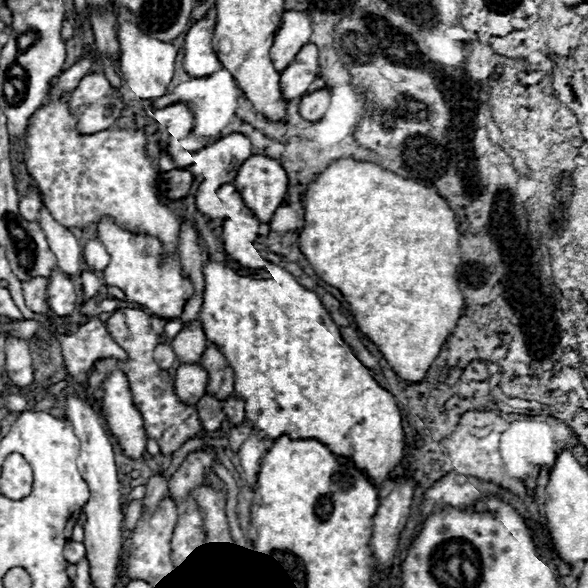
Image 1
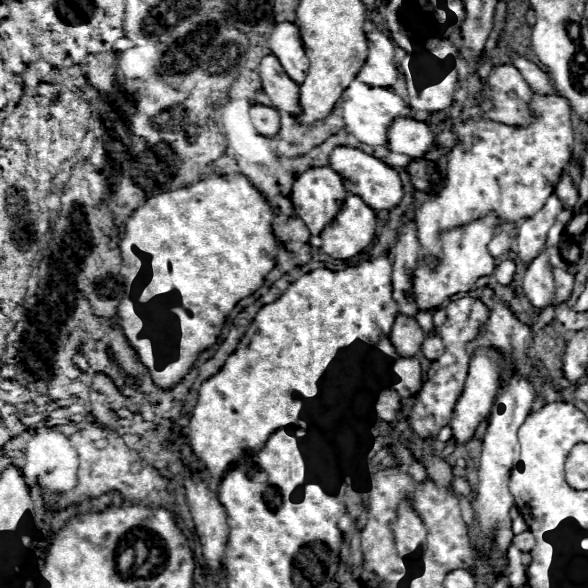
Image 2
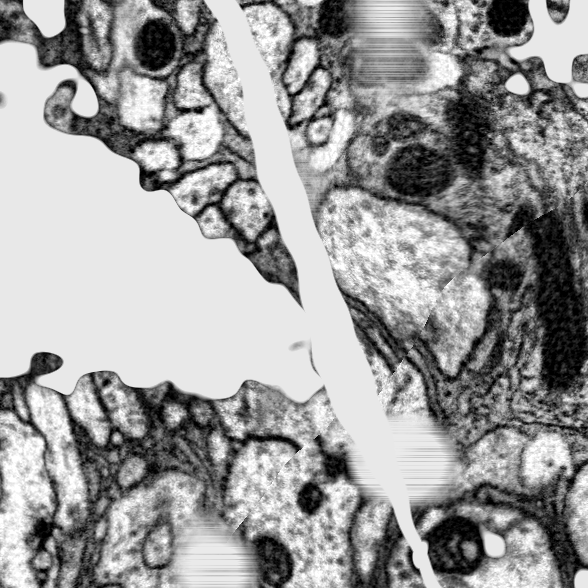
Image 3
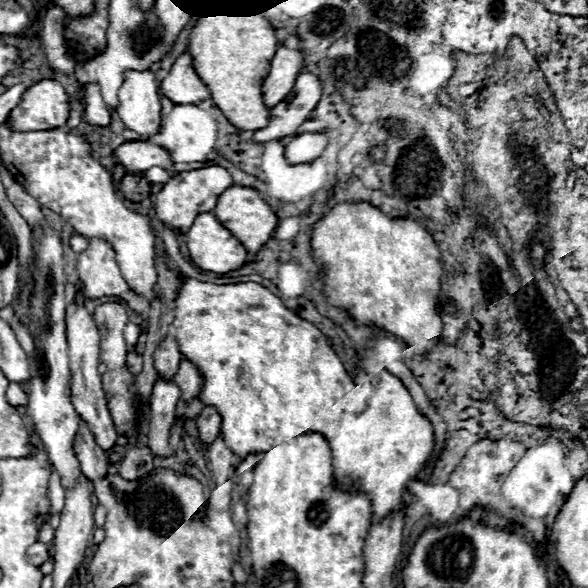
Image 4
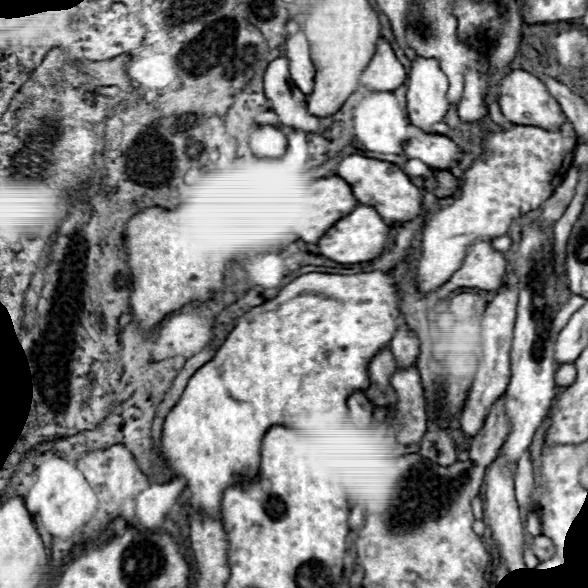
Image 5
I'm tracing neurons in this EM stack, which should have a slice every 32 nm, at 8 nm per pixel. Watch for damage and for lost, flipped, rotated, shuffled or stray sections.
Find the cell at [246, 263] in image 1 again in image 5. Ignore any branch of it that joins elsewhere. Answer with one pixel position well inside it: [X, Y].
[355, 241]

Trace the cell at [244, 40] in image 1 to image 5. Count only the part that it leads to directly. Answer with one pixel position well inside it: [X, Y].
[343, 31]

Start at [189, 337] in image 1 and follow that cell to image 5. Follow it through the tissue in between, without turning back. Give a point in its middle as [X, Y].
[404, 345]

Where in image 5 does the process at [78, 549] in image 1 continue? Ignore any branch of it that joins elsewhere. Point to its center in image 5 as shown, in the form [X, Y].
[542, 548]

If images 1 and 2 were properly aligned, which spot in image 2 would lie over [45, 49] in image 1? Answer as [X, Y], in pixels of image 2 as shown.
[551, 38]

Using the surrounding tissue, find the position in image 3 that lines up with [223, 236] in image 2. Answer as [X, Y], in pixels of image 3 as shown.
[351, 239]

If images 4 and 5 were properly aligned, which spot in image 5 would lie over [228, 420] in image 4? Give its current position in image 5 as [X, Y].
[338, 403]

